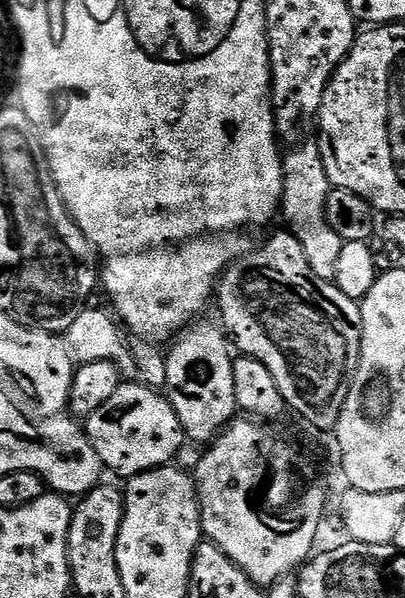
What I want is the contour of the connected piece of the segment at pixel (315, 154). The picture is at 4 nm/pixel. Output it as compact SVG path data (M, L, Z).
M318 142L299 143L291 152L283 155L283 201L281 204L281 219L285 222L286 230L291 232L297 241L301 241L301 249L305 252L305 261L309 261L309 269L317 273L317 277L334 280L337 273L337 260L341 258L344 241L329 229L329 221L325 221L325 201L331 192L331 182L325 173L325 161L321 161L321 149Z

